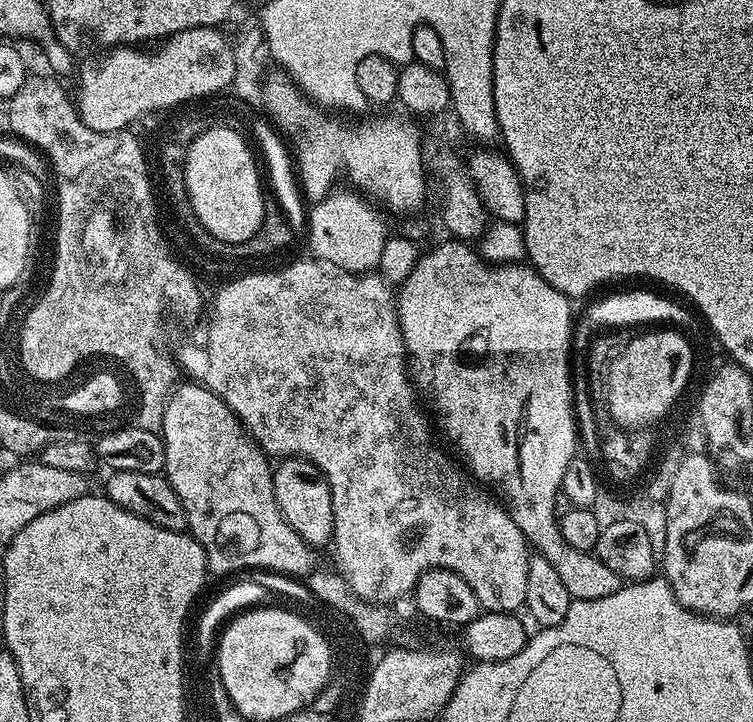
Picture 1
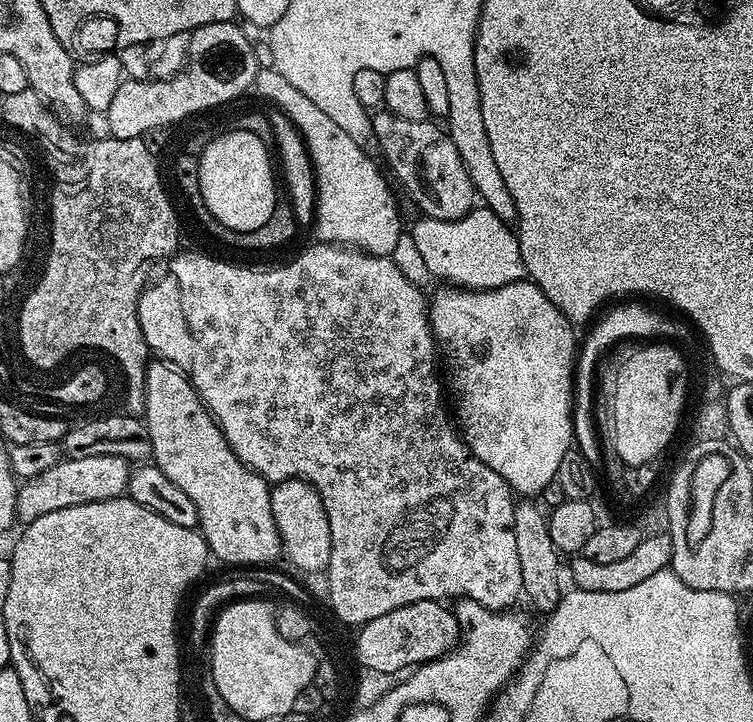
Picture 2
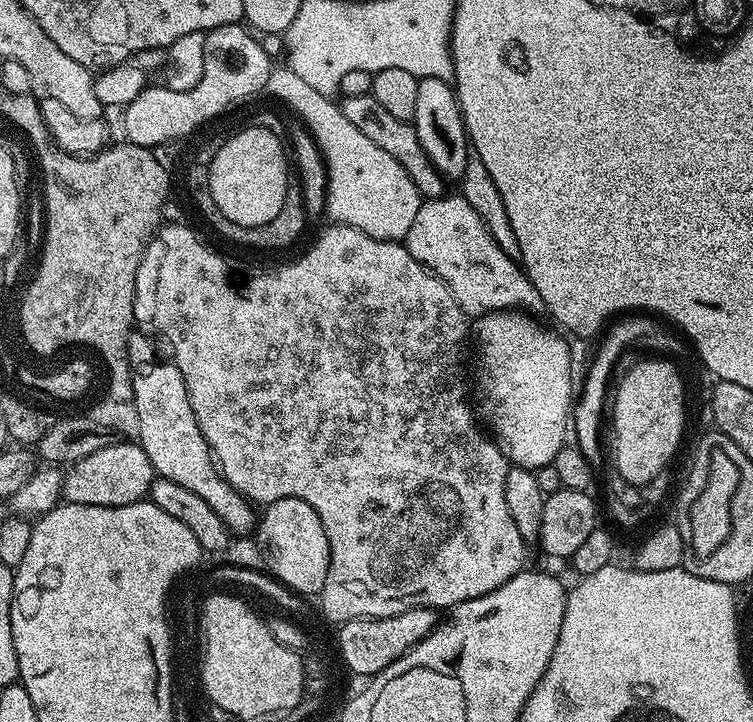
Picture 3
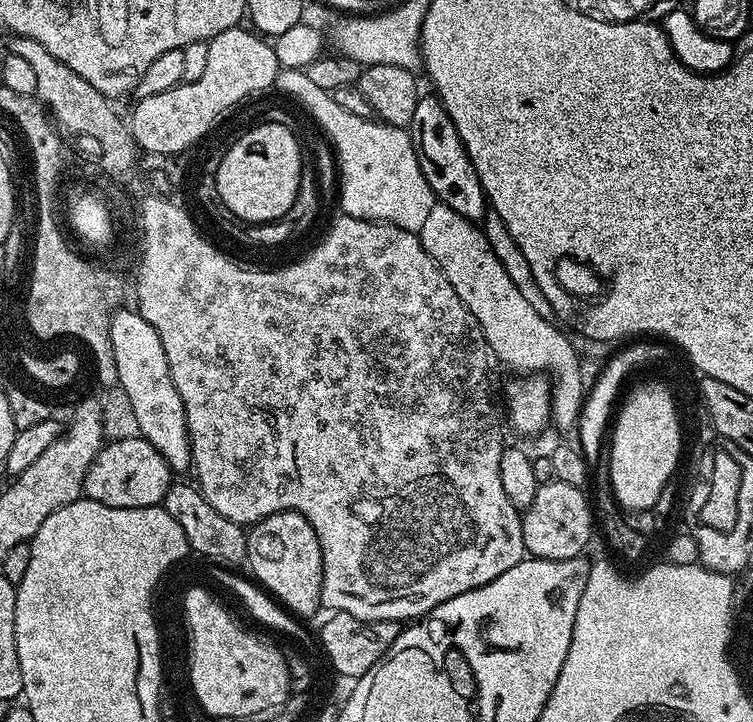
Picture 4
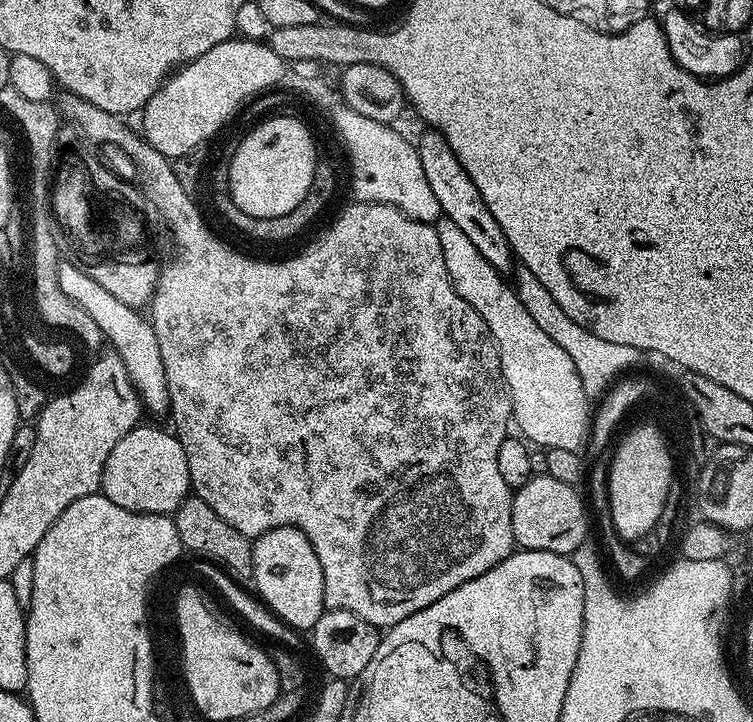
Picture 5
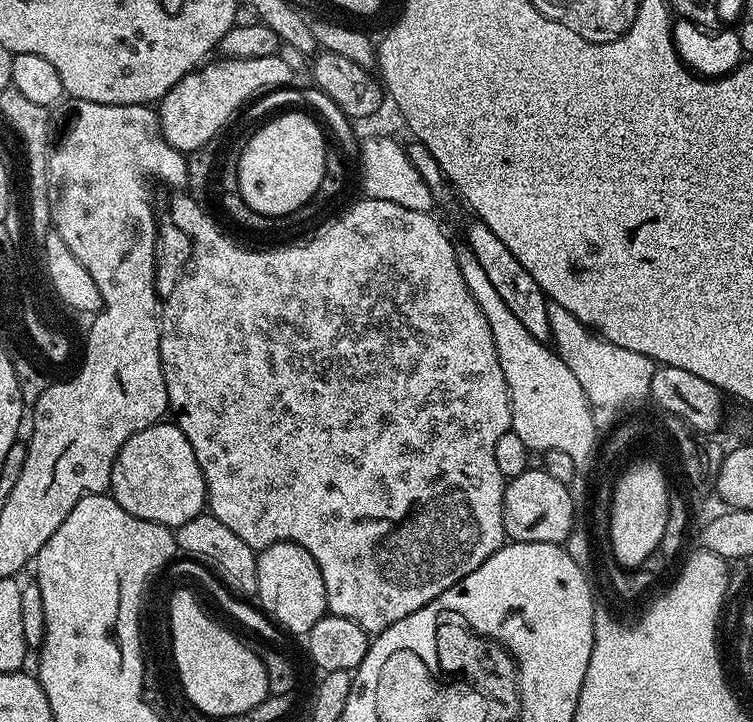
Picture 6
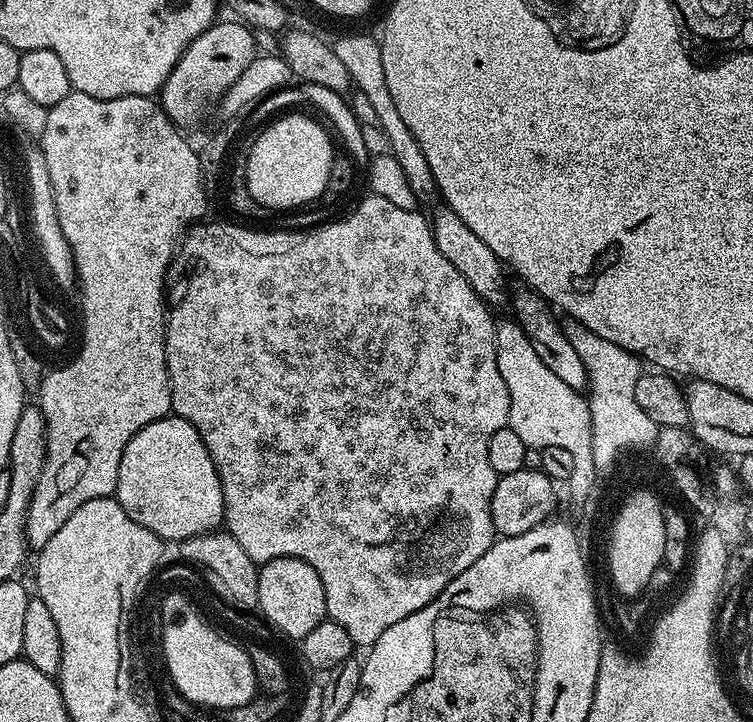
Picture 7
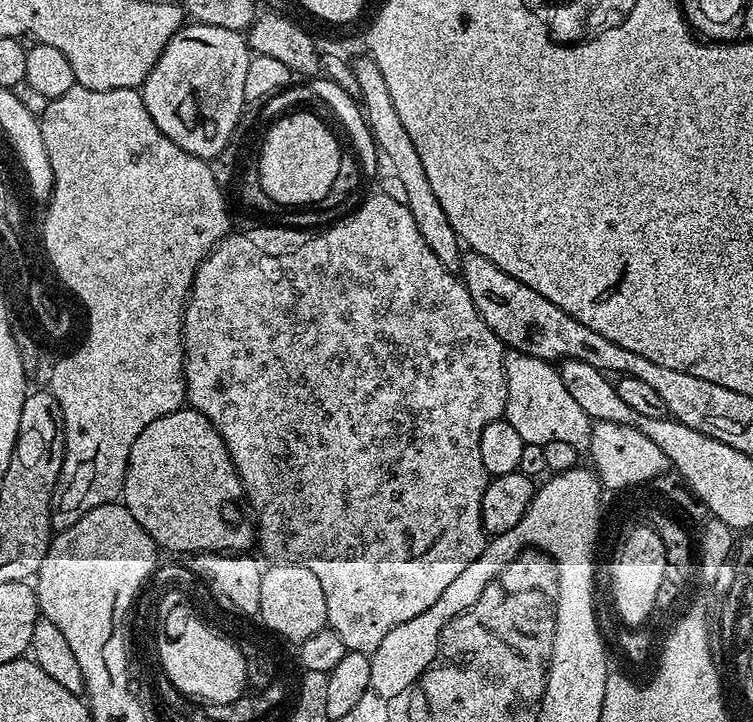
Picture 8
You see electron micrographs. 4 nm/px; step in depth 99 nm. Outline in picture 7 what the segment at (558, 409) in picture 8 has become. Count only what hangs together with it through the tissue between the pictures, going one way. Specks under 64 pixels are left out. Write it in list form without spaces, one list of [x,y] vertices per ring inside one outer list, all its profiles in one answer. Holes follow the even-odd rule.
[[[515,319],[500,320],[496,326],[496,353],[498,354],[498,371],[502,373],[502,382],[510,390],[510,418],[508,427],[522,438],[529,448],[545,448],[546,446],[562,446],[574,458],[574,464],[586,464],[594,469],[594,459],[591,453],[591,410],[588,401],[579,392],[575,392],[562,378],[552,373],[538,358],[534,346],[530,346],[530,338],[520,329]]]

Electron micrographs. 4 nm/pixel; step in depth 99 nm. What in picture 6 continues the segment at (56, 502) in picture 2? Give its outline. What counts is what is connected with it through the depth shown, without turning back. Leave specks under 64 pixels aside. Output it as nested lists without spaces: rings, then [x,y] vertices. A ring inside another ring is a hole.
[[[175,422],[151,424],[149,428],[142,430],[138,434],[134,434],[125,442],[122,446],[122,450],[118,450],[118,458],[112,467],[110,495],[112,499],[118,502],[118,506],[122,506],[122,510],[126,510],[126,514],[134,514],[134,518],[142,518],[146,522],[158,522],[162,526],[173,530],[180,528],[186,522],[190,522],[190,518],[201,515],[201,513],[205,511],[208,502],[208,491],[206,490],[206,482],[202,474],[202,466],[198,466],[198,458],[194,458],[194,450],[190,447],[190,442],[186,442],[186,434],[182,434],[182,430]]]

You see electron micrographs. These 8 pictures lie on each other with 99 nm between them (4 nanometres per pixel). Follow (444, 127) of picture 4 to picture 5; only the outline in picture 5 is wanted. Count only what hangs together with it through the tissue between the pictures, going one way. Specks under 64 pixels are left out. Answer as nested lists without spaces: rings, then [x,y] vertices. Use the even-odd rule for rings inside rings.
[[[424,130],[420,142],[418,141],[415,147],[418,158],[422,162],[426,182],[438,198],[443,219],[454,222],[454,226],[459,226],[462,234],[470,238],[471,244],[482,253],[482,258],[486,258],[486,262],[490,262],[490,266],[494,266],[494,270],[502,274],[511,273],[514,268],[514,257],[510,242],[506,234],[502,234],[502,226],[498,226],[498,218],[490,214],[490,206],[486,206],[482,194],[478,194],[478,186],[474,186],[462,162],[458,162],[458,154],[454,154],[450,142],[446,142],[444,135],[438,131]]]

